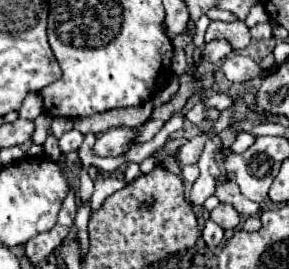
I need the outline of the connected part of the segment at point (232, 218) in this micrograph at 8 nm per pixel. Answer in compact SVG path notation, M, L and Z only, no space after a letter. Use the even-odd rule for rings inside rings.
M220 203L216 209L210 211L210 219L220 225L222 229L234 229L240 223L240 215L236 213L236 209L232 205L224 205Z

